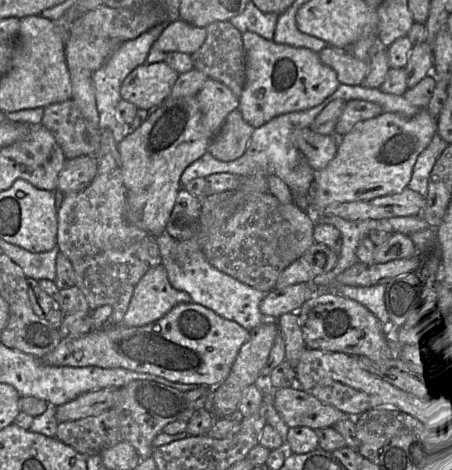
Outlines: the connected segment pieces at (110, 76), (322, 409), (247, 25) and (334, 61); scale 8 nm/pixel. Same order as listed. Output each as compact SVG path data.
M161 23L148 32L141 34L135 39L123 42L120 48L96 70L93 74L93 86L96 99L96 106L99 113L99 128L101 130L110 130L117 144L119 144L129 134L129 125L121 118L118 111L118 103L122 99L120 88L124 79L138 66L147 63L147 56L158 40L164 29L170 23Z
M297 386L276 389L274 407L289 428L310 427L316 430L334 427L337 422L351 418Z
M250 1L243 13L229 19L229 22L242 34L253 32L266 40L272 40L278 16L274 13L263 13Z
M327 46L319 51L318 55L323 64L336 72L340 84L361 85L368 75L370 59L367 61L359 60L346 52L346 49Z

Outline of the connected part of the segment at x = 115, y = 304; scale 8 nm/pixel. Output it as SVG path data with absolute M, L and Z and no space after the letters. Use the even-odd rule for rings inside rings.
M146 235L124 250L109 250L71 263L75 272L75 285L84 294L91 312L103 305L110 305L113 309L110 325L119 325L123 322L135 286L148 270L162 264L162 258L155 236Z

